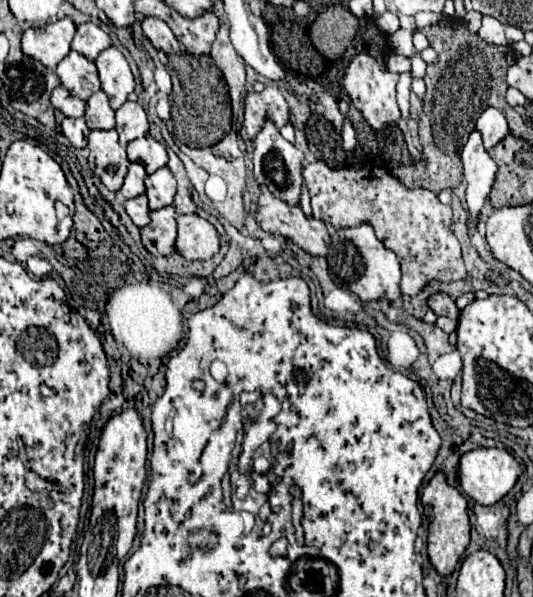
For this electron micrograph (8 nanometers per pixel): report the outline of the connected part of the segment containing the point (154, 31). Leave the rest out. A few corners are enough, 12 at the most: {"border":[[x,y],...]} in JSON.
{"border":[[144,17],[142,31],[156,49],[180,51],[178,39],[162,19]]}

